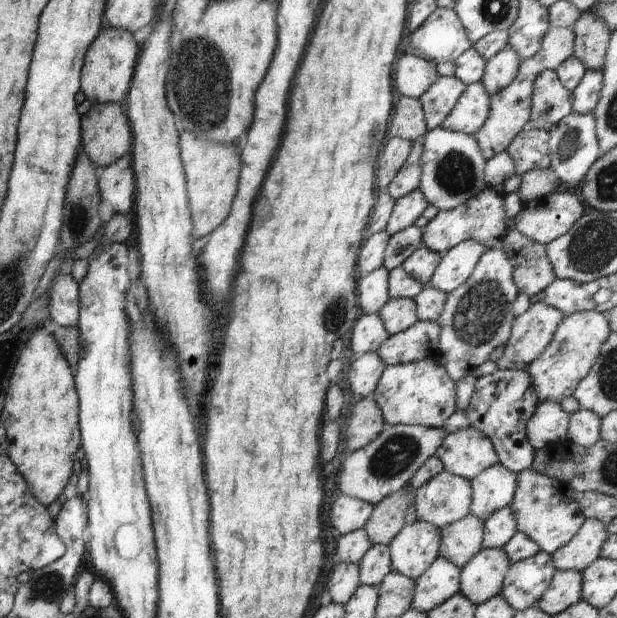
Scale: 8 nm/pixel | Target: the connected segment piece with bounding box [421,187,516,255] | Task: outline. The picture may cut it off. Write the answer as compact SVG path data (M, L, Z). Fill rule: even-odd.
M492 187L482 190L478 196L470 198L468 202L452 208L452 210L440 210L422 231L424 247L436 254L444 254L453 246L467 240L476 240L484 244L486 248L500 248L500 243L508 236L508 232L515 228L515 218L508 220L504 212L505 195L494 192Z

